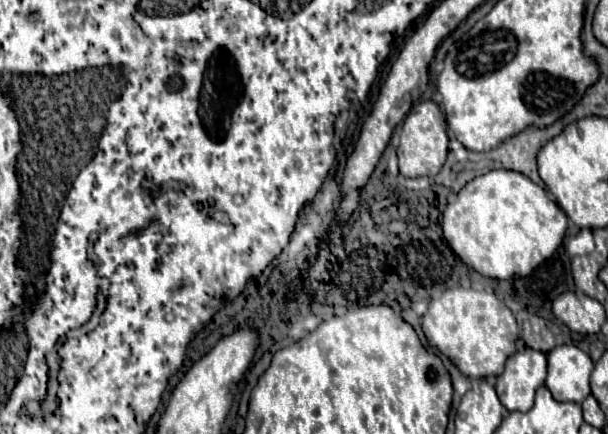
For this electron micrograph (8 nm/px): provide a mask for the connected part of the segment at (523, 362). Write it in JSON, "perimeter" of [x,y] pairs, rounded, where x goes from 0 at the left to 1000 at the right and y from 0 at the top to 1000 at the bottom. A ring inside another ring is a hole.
{"perimeter":[[[860,804],[831,836],[831,855],[817,869],[814,901],[837,947],[870,947],[880,901],[896,882],[900,823],[880,804]]]}

